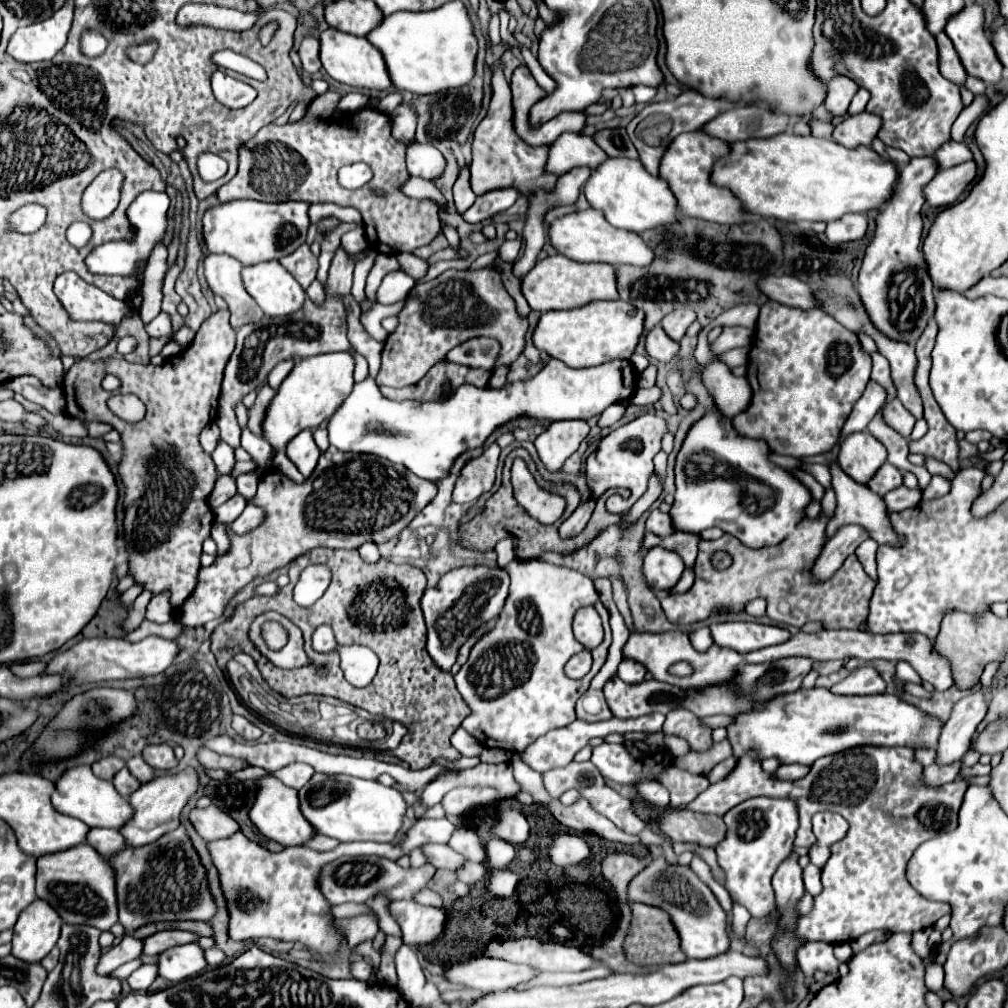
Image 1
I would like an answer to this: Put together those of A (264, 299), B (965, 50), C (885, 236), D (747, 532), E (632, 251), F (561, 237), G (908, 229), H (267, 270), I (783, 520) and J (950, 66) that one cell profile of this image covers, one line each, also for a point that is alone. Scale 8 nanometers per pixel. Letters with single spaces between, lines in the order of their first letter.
A H
B
C G
D I
E F
J

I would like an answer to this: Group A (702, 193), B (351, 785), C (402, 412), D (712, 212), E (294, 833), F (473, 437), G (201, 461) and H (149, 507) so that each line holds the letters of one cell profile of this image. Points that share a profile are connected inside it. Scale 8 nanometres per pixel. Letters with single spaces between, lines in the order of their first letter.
A D
B
C F
E
G H

